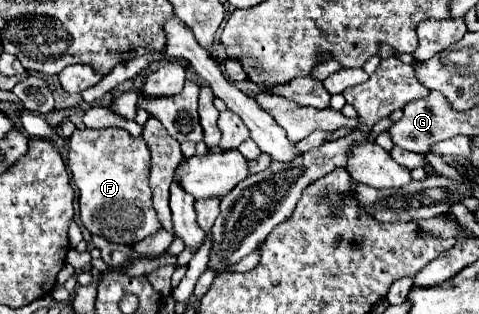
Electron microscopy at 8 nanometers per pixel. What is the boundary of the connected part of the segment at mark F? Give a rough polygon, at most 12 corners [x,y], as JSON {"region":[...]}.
{"region":[[78,129],[68,167],[80,219],[110,243],[158,233],[150,149]]}

